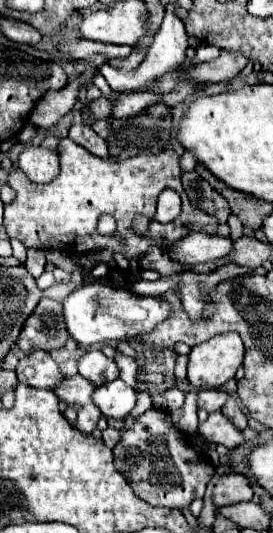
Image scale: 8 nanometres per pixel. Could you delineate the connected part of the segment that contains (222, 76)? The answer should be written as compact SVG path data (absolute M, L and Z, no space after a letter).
M222 50L222 54L216 60L206 62L206 64L198 64L196 70L192 72L192 76L204 84L224 82L224 80L232 80L246 64L248 64L248 58L242 52Z

